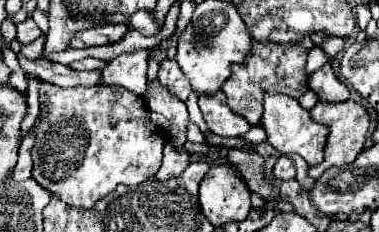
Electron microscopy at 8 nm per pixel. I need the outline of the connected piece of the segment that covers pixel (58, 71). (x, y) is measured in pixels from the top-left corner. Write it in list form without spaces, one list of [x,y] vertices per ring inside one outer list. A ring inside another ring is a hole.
[[[18,55],[20,67],[26,73],[34,73],[36,77],[40,77],[42,81],[54,83],[58,87],[76,87],[76,85],[98,85],[102,75],[100,69],[94,71],[72,71],[60,63],[54,61],[46,61],[46,59],[26,59],[24,55]]]

